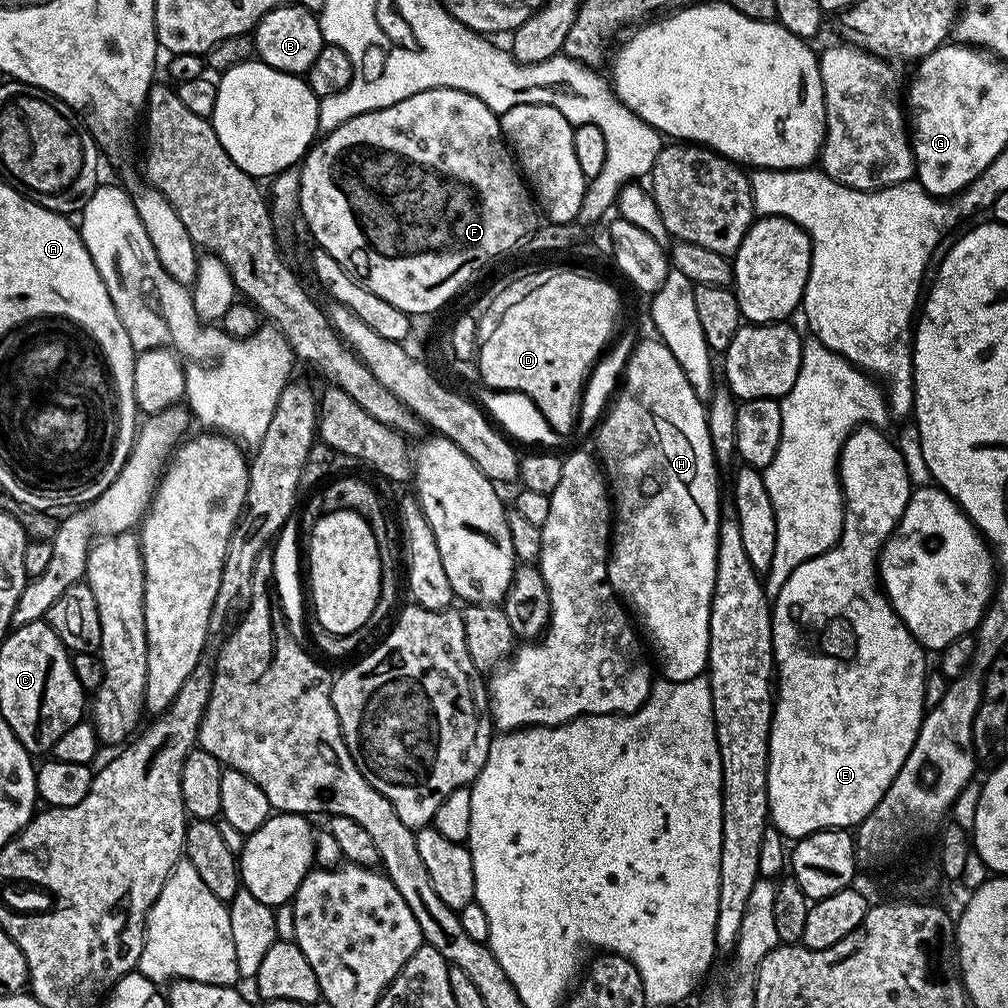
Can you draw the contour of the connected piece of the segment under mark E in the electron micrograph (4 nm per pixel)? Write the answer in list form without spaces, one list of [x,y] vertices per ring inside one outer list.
[[[861,426],[856,431],[851,432],[848,440],[844,443],[844,449],[840,452],[840,488],[844,491],[844,528],[840,532],[840,537],[836,540],[836,545],[830,550],[826,550],[821,556],[810,558],[806,562],[802,562],[802,566],[798,566],[794,570],[794,574],[790,574],[790,578],[786,578],[786,582],[782,586],[782,590],[774,598],[774,603],[771,605],[772,610],[772,658],[774,661],[774,707],[772,709],[772,729],[768,735],[768,815],[770,817],[771,827],[777,828],[784,836],[789,836],[789,841],[795,842],[801,840],[804,836],[809,836],[815,832],[821,832],[823,828],[846,828],[849,830],[855,829],[864,821],[864,819],[872,813],[878,806],[878,802],[886,794],[888,787],[894,782],[894,778],[898,774],[898,770],[902,770],[902,762],[906,762],[906,758],[910,754],[910,750],[914,746],[914,742],[918,738],[918,730],[921,722],[924,721],[924,680],[930,671],[930,665],[924,661],[926,649],[924,645],[914,638],[914,634],[902,622],[902,618],[892,608],[892,603],[888,601],[888,595],[883,590],[880,583],[880,574],[878,565],[880,562],[880,552],[884,549],[884,543],[891,536],[892,531],[898,526],[898,522],[902,518],[902,514],[908,505],[908,499],[912,497],[914,485],[908,478],[908,471],[902,462],[902,454],[899,447],[895,443],[892,444],[883,436],[881,429],[876,426]]]

